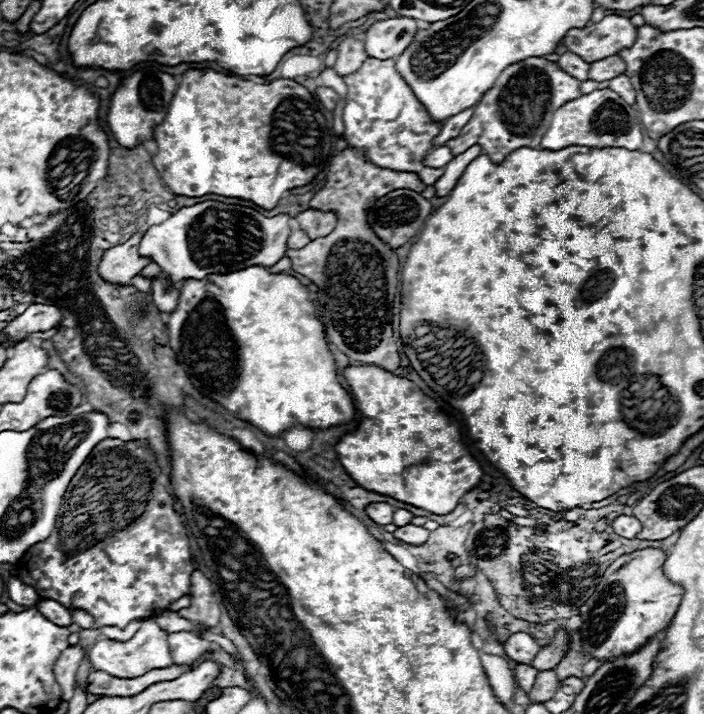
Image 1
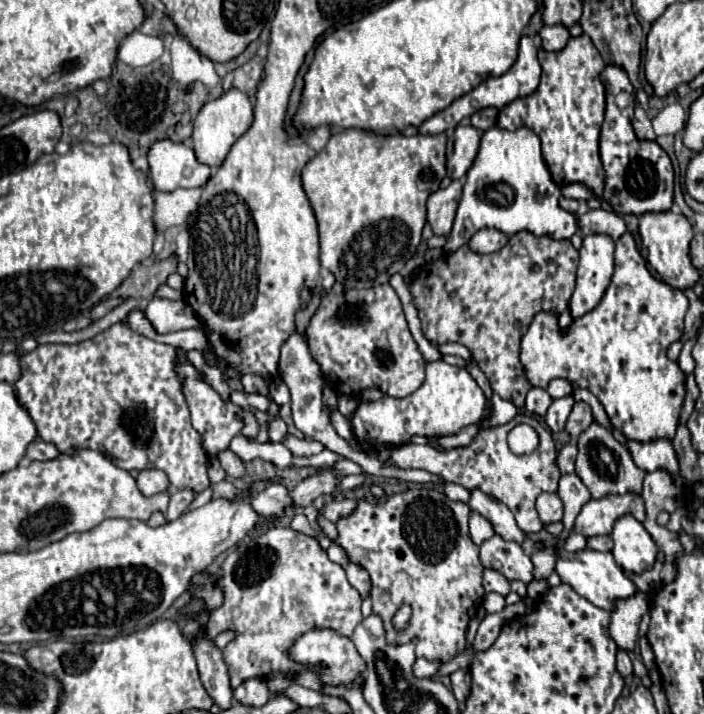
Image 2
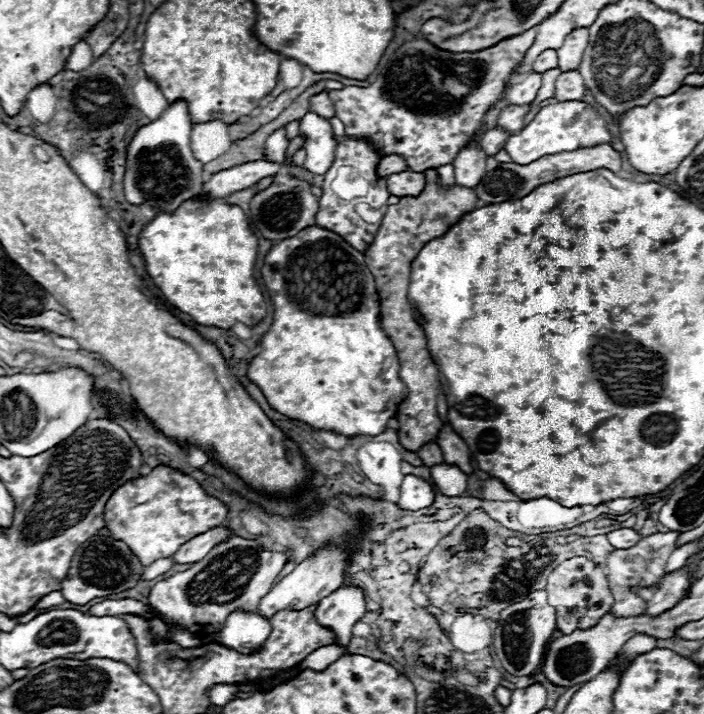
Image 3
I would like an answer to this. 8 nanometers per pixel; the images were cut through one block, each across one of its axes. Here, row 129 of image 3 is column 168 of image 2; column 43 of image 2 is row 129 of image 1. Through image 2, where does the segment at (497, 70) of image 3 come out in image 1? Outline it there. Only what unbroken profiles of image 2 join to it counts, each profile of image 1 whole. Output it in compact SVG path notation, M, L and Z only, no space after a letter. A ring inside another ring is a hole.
M366 58L360 70L348 74L344 82L348 86L344 108L344 136L348 140L348 146L366 148L368 158L382 168L396 172L414 172L426 186L434 184L444 170L440 168L440 172L430 172L422 160L432 148L432 138L440 132L442 124L430 120L430 114L396 72L396 62Z

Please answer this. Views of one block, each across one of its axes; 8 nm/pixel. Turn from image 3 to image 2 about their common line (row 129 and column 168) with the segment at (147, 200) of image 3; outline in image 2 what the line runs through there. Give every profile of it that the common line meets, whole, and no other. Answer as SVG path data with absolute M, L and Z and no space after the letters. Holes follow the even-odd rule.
M160 140L148 152L150 178L156 190L172 192L176 188L200 188L210 180L210 166L198 162L194 150L186 144Z

